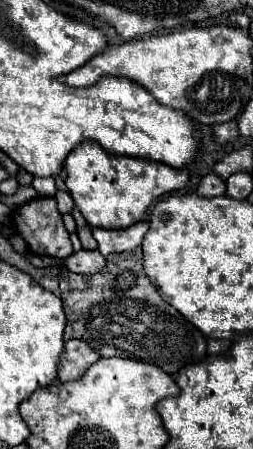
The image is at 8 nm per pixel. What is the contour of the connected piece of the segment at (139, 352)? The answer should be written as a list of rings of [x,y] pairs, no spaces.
[[[137,247],[131,253],[109,255],[103,271],[95,275],[77,275],[69,269],[55,265],[35,269],[25,263],[21,267],[41,287],[63,299],[67,313],[65,341],[83,339],[103,357],[127,357],[153,363],[169,375],[179,369],[199,363],[207,357],[205,335],[193,327],[175,307],[161,299],[153,281],[143,269],[143,249]]]

